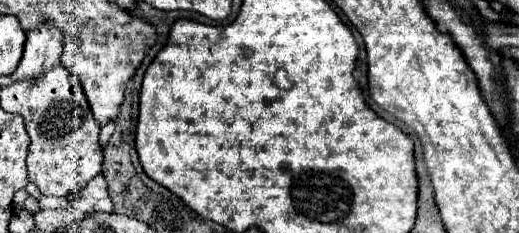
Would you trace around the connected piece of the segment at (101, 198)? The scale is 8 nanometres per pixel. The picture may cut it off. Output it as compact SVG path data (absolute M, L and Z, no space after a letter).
M99 174L93 180L89 180L87 186L77 194L77 204L71 204L71 206L79 214L87 214L87 212L93 212L93 210L111 212L113 202L111 202L111 198L107 194L105 178Z

